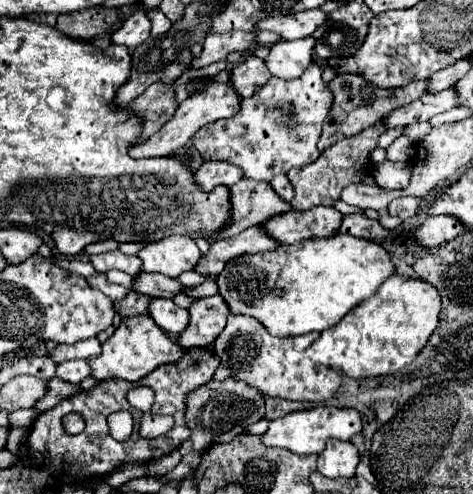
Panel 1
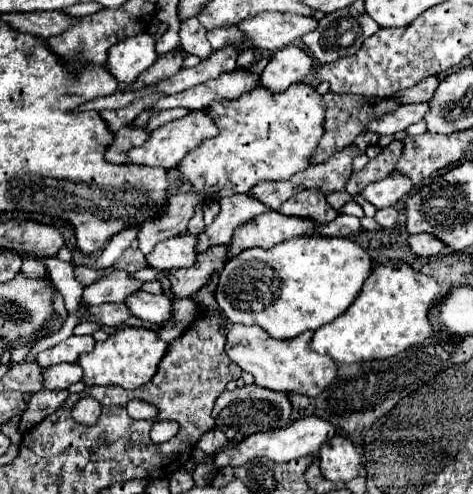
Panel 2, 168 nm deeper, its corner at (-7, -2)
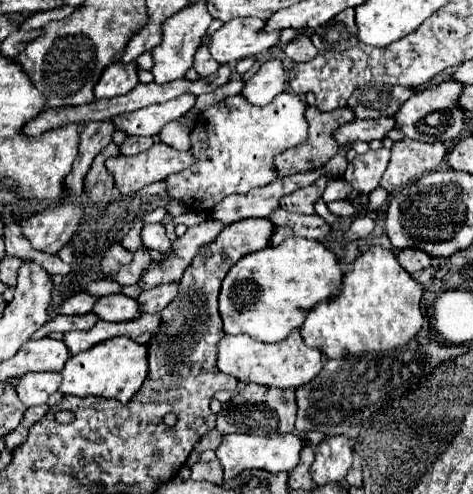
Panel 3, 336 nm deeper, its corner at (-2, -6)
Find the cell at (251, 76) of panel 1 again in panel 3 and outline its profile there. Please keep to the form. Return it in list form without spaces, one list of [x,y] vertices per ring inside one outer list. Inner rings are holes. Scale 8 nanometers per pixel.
[[[179,95],[171,101],[119,115],[113,121],[117,129],[125,131],[127,135],[155,135],[165,123],[185,115],[195,105],[195,99],[195,95]]]

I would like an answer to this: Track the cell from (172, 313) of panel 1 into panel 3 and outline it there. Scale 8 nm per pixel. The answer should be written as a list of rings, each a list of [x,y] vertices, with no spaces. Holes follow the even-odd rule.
[[[123,293],[101,297],[99,303],[95,305],[93,313],[97,313],[103,321],[115,321],[115,323],[133,321],[133,319],[139,319],[143,315],[139,301],[131,299]]]

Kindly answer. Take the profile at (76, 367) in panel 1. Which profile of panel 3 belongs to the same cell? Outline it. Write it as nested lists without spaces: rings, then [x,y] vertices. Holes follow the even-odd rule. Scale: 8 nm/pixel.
[[[27,373],[21,377],[17,393],[27,407],[33,407],[47,403],[49,395],[55,393],[59,385],[61,385],[61,373]]]

